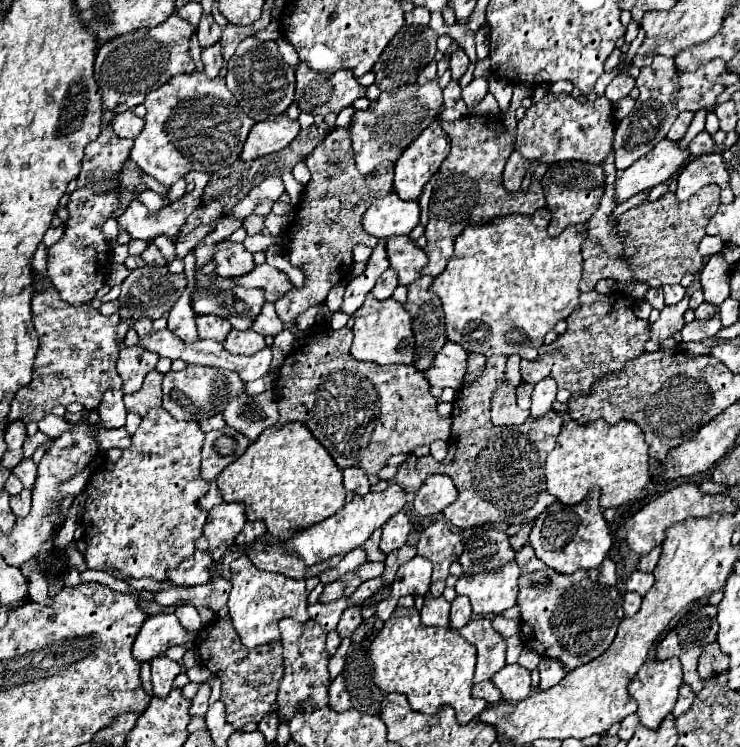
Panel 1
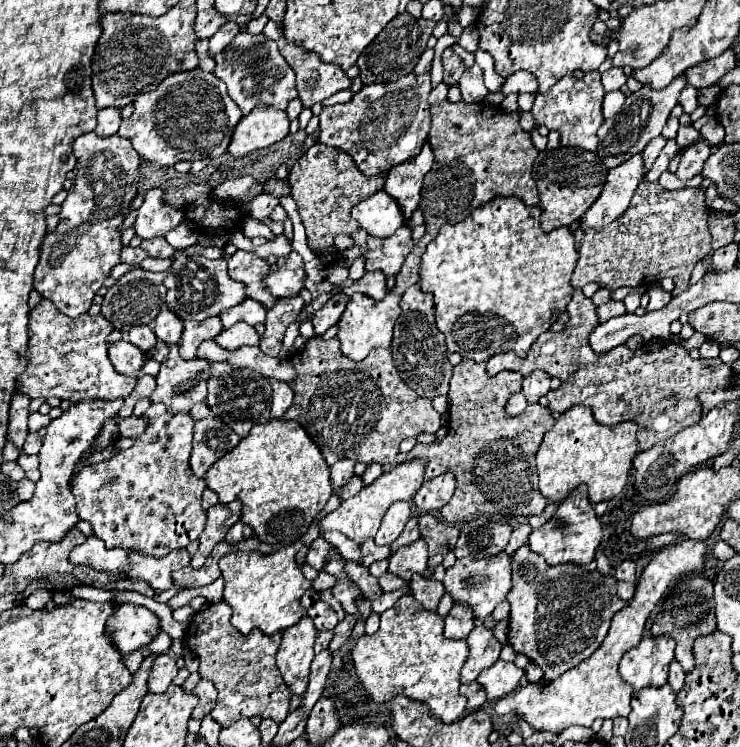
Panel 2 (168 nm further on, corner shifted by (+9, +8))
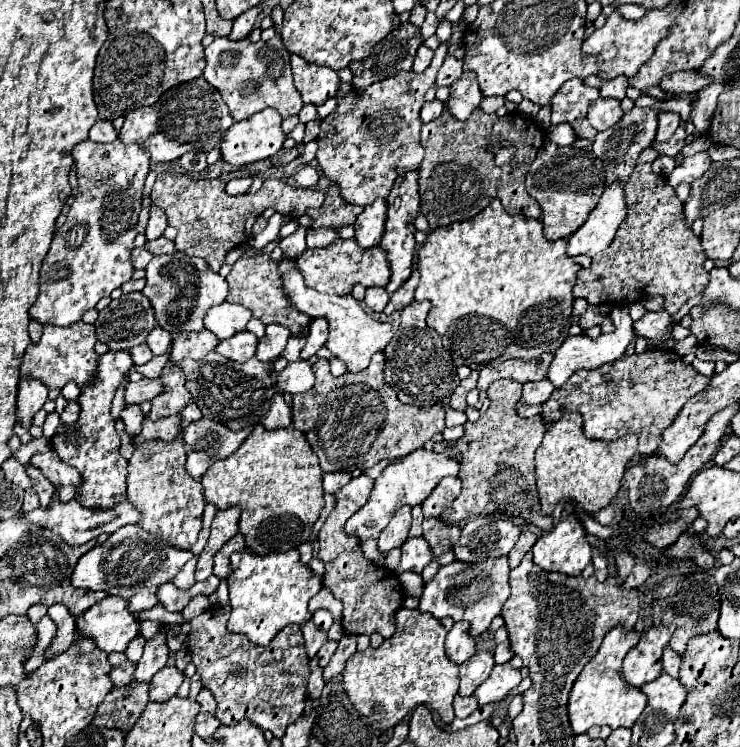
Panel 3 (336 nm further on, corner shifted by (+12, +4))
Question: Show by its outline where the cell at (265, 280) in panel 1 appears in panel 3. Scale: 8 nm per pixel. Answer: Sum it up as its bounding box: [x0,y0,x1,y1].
[280,258,400,372]

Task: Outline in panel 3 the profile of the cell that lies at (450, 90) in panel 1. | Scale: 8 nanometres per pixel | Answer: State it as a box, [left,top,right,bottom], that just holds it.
[420,100,444,122]

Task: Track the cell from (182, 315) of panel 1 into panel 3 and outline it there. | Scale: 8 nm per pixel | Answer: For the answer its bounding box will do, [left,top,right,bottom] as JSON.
[146,326,172,354]

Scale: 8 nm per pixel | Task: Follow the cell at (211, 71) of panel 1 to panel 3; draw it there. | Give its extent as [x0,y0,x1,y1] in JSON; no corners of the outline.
[228,6,262,40]

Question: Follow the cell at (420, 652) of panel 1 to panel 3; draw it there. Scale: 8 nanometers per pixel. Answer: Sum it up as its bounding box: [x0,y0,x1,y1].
[342,608,458,730]

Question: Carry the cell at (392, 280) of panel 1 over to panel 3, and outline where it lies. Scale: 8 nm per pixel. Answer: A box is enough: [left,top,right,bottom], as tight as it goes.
[364,286,390,312]

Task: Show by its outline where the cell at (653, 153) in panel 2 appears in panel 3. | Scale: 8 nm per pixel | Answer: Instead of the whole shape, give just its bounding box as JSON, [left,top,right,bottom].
[574,146,708,314]

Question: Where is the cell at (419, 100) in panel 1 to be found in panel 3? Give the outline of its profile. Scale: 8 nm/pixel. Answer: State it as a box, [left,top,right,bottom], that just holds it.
[316,44,448,206]

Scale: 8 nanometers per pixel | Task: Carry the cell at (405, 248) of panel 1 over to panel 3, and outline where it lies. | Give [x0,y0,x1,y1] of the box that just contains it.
[296,240,390,296]

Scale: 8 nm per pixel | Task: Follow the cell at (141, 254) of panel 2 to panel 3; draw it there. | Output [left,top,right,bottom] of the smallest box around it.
[132,248,152,268]

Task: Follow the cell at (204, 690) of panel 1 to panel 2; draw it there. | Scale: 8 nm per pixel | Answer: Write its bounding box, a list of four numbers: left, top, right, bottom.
[193,680,217,720]

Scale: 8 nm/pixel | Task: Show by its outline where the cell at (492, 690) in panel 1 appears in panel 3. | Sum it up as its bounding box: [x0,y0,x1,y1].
[453,694,478,718]

